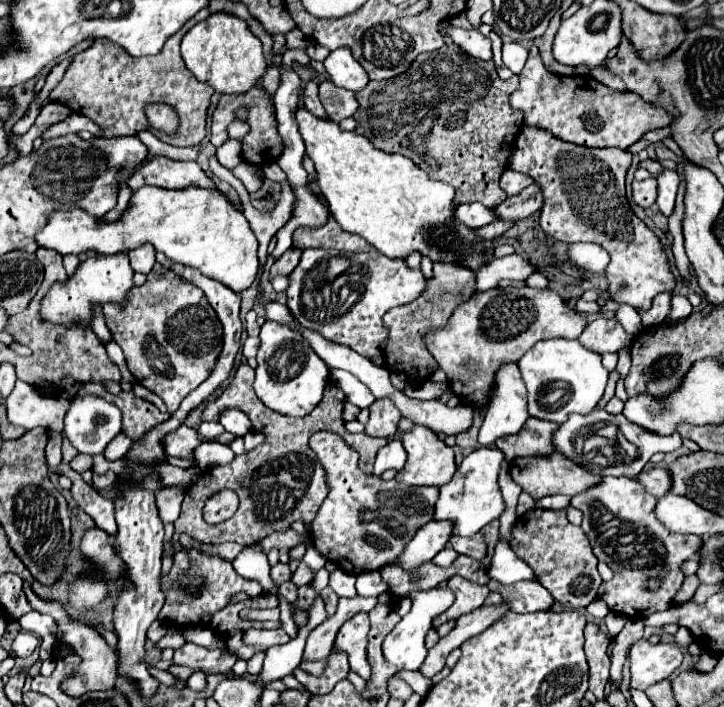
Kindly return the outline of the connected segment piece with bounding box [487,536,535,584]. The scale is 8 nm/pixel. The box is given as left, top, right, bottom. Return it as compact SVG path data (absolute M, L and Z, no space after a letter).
M501 536L495 544L495 556L491 560L491 566L487 568L487 576L501 584L513 584L519 580L535 580L535 576L531 574L531 568L515 556L507 540Z

